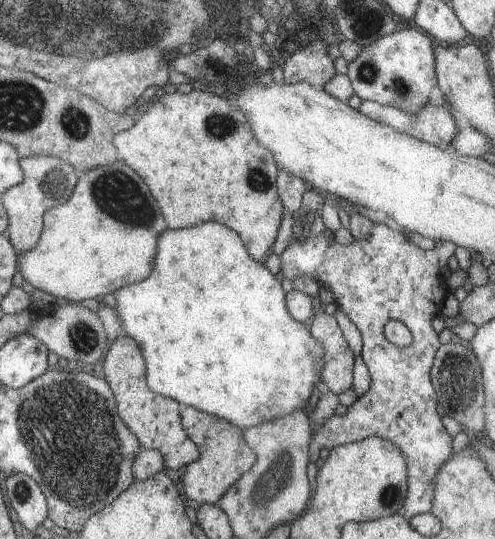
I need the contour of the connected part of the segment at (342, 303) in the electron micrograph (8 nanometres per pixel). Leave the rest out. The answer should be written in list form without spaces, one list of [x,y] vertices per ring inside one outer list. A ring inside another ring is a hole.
[[[373,223],[367,239],[353,241],[349,245],[339,245],[334,238],[327,235],[329,231],[321,231],[319,235],[307,235],[299,243],[291,237],[285,250],[280,254],[279,275],[289,282],[306,276],[320,287],[327,288],[333,296],[334,304],[347,316],[347,319],[361,334],[361,359],[369,372],[369,389],[355,399],[347,411],[338,417],[333,414],[321,422],[310,436],[308,444],[308,462],[314,463],[319,458],[320,449],[331,450],[342,444],[349,444],[364,438],[377,437],[386,440],[396,447],[404,457],[407,467],[407,493],[403,504],[405,516],[417,516],[428,512],[432,502],[432,478],[436,470],[451,454],[451,437],[445,433],[437,413],[435,413],[435,387],[429,383],[429,369],[433,353],[439,346],[437,335],[431,329],[433,315],[441,309],[441,299],[445,295],[443,279],[439,277],[439,269],[445,261],[454,255],[455,243],[437,243],[431,251],[423,251],[410,240],[405,239],[404,233],[392,231],[385,225]],[[389,320],[400,321],[411,332],[412,341],[405,347],[396,347],[385,339],[384,325]]]

